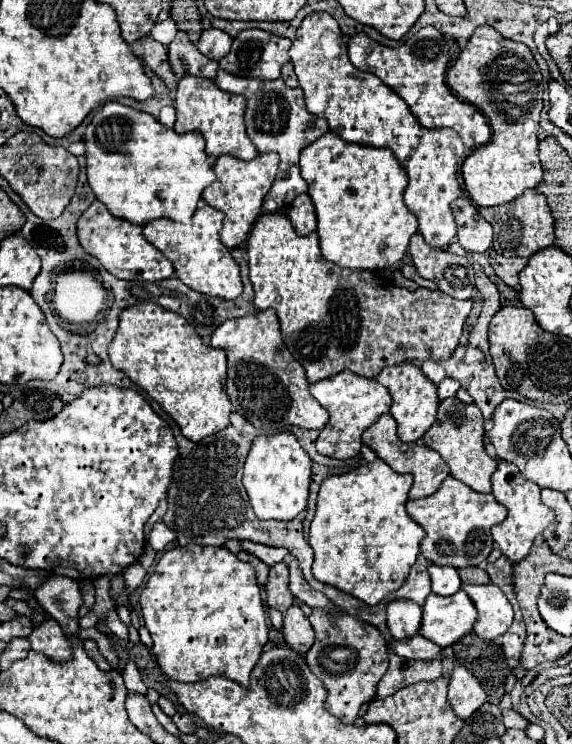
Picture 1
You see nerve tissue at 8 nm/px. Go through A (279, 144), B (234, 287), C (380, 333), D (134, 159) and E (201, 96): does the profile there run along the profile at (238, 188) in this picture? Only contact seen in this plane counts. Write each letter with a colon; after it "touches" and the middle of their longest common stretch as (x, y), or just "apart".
A: touches (276, 171)
B: touches (221, 226)
C: touches (250, 229)
D: touches (211, 182)
E: touches (238, 157)

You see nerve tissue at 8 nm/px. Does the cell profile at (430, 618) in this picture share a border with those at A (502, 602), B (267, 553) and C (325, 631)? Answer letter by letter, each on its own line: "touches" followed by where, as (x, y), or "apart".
A: touches (473, 605)
B: apart
C: apart

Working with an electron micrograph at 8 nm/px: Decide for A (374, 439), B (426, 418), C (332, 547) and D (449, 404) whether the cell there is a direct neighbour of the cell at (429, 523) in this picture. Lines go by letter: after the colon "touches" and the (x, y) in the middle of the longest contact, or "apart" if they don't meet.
A: touches (432, 493)
B: apart
C: touches (417, 523)
D: touches (468, 485)

